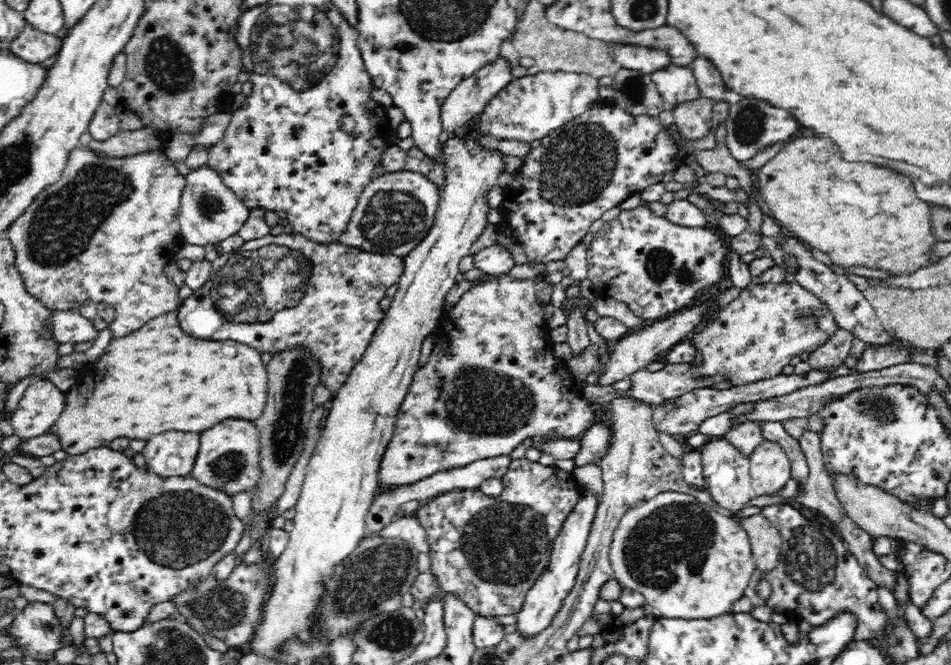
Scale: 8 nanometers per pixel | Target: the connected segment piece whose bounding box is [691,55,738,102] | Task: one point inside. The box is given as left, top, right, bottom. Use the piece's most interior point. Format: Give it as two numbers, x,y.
709,79

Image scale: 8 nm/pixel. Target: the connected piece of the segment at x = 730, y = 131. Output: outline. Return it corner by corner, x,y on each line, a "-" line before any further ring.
743,96
735,104
729,104
725,119
727,145
732,156
744,162
754,158
757,152
773,143
788,140
798,130
798,121
783,108
778,108
768,101
756,97

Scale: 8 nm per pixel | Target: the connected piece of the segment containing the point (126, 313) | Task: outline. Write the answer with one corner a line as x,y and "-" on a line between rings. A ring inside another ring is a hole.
162,147
154,150
144,150
144,152
129,156
128,158
104,158
87,148
75,148
70,153
68,162
63,168
58,182
48,185
38,196
35,196
34,202
28,208
25,208
24,212
14,222
11,222
7,230
7,237
12,241
15,248
16,266
24,280
27,292
50,312
58,310
79,311
84,302
107,303
111,305
116,312
116,318
107,328
111,330
113,340
141,328
147,320
154,318
154,316
160,316
162,313
179,309
182,304
179,288
167,278
163,273
163,269
171,260
176,259
176,253
174,253
176,248
180,244
185,243
180,216
181,200
188,183
188,175
184,176
176,168
174,160
165,153

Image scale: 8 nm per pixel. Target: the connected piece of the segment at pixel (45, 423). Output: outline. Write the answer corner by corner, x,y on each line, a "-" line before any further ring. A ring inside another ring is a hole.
35,378
10,418
13,434
19,438
32,438
47,433
62,413
64,400
64,389
50,380

